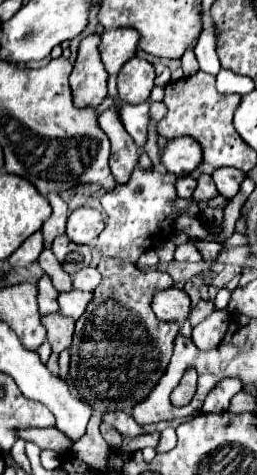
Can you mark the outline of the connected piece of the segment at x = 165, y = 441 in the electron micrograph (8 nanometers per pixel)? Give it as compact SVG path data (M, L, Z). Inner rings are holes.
M168 426L166 430L160 432L160 444L156 446L157 453L165 453L175 447L177 437L175 434L175 428Z

